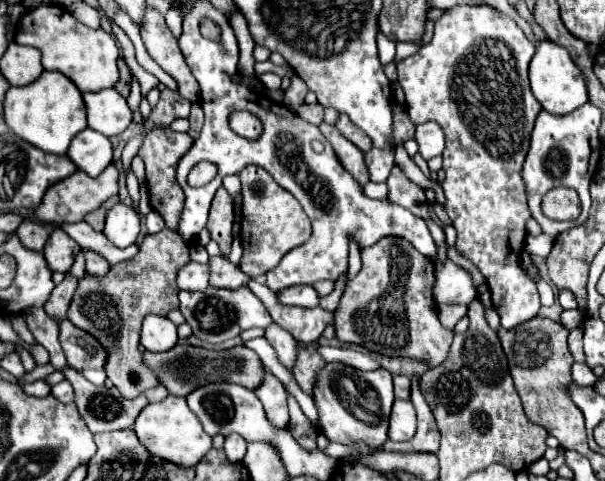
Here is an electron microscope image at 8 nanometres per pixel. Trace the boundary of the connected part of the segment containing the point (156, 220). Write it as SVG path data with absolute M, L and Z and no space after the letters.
M154 210L150 211L148 215L145 216L146 227L148 233L154 234L160 232L165 227L165 222L160 214Z

